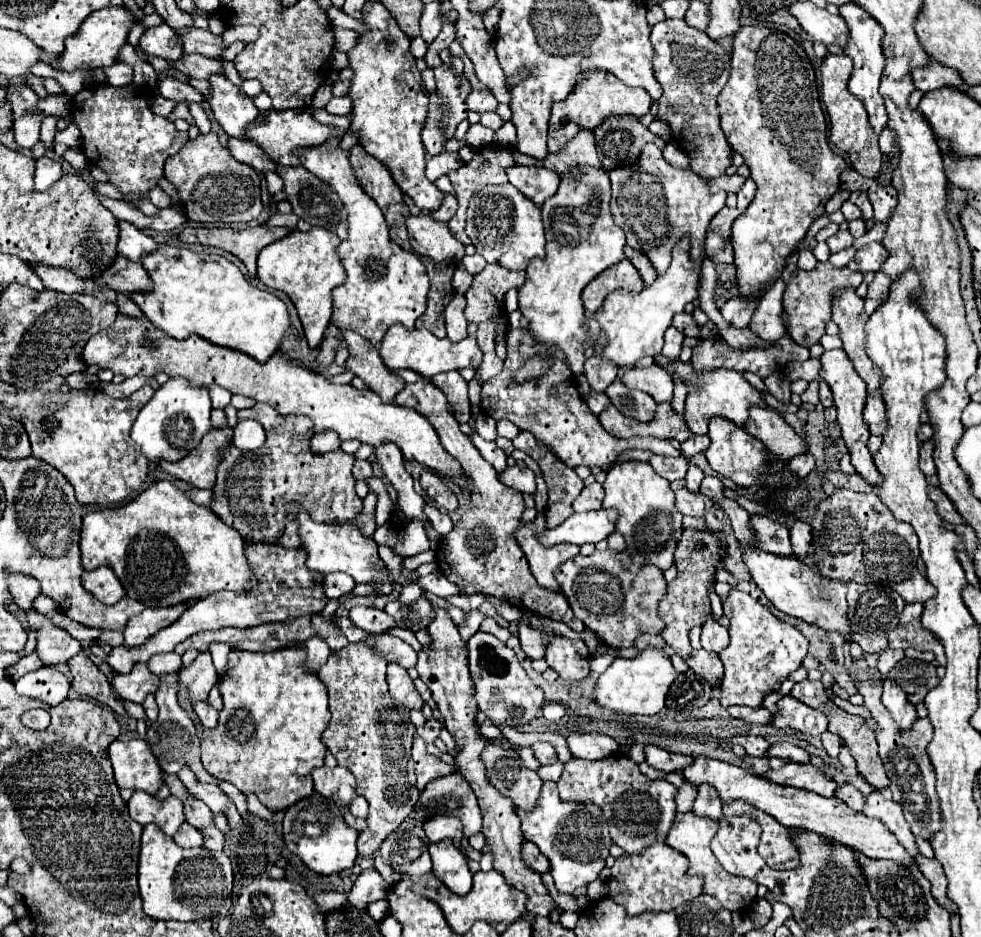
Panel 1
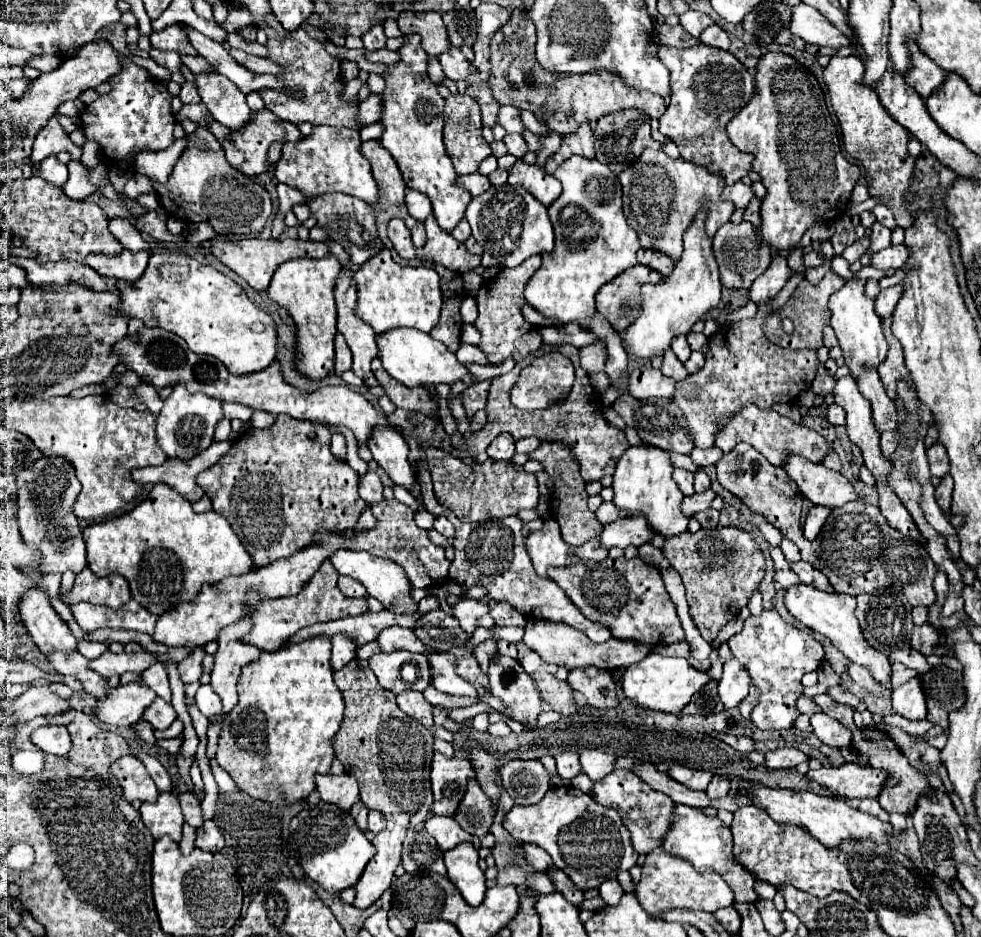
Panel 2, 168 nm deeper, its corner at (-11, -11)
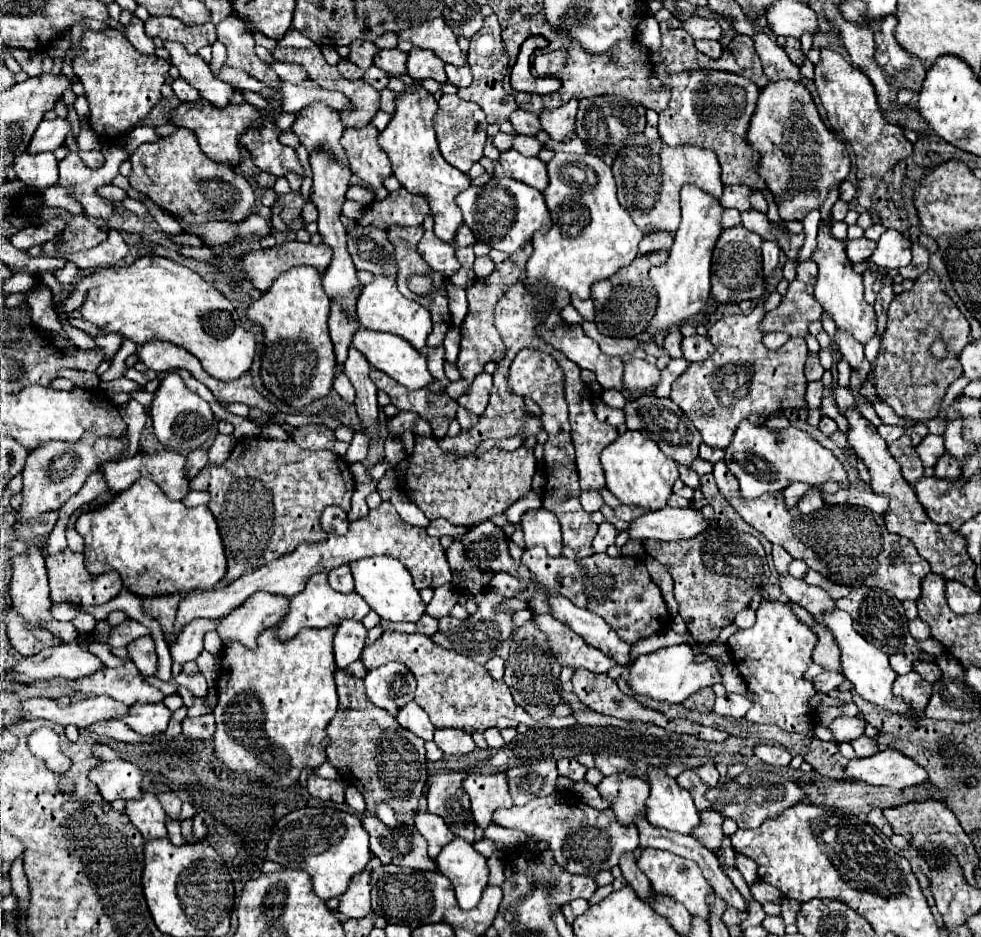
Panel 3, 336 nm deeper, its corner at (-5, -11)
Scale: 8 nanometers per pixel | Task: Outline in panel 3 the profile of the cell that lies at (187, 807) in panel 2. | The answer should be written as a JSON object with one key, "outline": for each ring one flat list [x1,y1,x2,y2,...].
{"outline":[[164,792,164,794,158,794,158,798,160,798,160,802,162,802,162,806,164,806,166,814,168,814,170,818,174,818,174,820,180,820,182,800,180,800,176,794,172,794,172,792]]}

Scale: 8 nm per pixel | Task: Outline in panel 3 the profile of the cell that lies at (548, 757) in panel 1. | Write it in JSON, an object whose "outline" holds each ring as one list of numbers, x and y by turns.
{"outline":[[562,758,562,760,558,760,558,774,578,782,578,780,584,778,586,766,582,766,576,758]]}

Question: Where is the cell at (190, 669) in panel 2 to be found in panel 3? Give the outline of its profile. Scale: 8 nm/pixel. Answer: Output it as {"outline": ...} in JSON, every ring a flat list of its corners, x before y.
{"outline":[[194,620,194,622,190,622,182,630,180,638,176,638,176,642,170,644,172,660,178,662,178,664,186,664,186,662,196,660,200,656,200,652,204,650,202,638,210,630,216,630,216,622,212,622,212,620]]}

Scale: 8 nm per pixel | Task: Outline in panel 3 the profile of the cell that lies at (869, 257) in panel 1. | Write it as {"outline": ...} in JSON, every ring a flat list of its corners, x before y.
{"outline":[[888,230,880,236,878,246,870,260,882,268,902,268,910,264,910,242,896,230]]}

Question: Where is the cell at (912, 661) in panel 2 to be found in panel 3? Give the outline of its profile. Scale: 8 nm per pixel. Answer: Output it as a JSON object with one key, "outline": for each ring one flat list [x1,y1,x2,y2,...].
{"outline":[[916,660,914,672,918,672,928,682,934,682,934,680,940,678,940,668,934,662,926,662,926,660]]}

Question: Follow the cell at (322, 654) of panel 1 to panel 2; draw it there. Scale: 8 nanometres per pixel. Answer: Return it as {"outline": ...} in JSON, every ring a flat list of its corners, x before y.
{"outline":[[346,634,334,636,332,638,332,668,340,670,354,658,356,658,356,644]]}

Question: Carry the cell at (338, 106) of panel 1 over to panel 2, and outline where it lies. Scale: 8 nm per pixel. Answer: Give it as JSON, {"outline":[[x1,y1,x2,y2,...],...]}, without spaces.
{"outline":[[370,94,362,104,360,104,360,122,364,126,374,124,382,118,382,96,378,94]]}

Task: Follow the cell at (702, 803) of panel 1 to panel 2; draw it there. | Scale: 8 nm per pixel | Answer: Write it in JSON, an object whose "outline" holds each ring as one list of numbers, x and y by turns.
{"outline":[[714,776,712,778,712,782,708,784,708,790,706,790,706,794,710,796,710,798,722,798,722,796,726,796,728,794,728,790,730,790,730,782,728,782,728,778,726,776]]}

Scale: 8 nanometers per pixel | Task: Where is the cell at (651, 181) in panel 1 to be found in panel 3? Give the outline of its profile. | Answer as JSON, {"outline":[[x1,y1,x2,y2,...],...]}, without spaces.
{"outline":[[636,134,626,140,624,148,618,152,614,160,614,178,618,184,618,202,628,210,634,224,642,230,642,234,652,232,668,232,674,234,680,224,680,190,686,184,696,184,712,198,720,200,722,180,720,180,720,164,712,150,696,148,696,146,678,146,670,148,664,142,644,144,644,134]]}

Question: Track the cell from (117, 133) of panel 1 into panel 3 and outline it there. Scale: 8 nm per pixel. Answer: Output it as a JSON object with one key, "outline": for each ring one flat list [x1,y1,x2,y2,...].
{"outline":[[118,30,86,32,82,40,82,52,74,58,72,66,90,102,90,128,98,136,106,134,106,130,128,134,138,124,146,122,152,108,162,102,160,88,170,70,170,62,158,56,140,54]]}

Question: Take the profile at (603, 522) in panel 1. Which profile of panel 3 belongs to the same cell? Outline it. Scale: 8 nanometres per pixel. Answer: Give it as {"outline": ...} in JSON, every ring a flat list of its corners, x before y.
{"outline":[[660,508,654,512,642,514,642,518,634,518,630,522,630,528,626,528,626,534,630,540,684,540,692,538,698,532,706,530,708,522,702,518,700,512,692,508]]}

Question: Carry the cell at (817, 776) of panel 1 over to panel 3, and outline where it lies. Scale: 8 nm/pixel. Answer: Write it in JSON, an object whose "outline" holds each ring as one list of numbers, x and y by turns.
{"outline":[[882,750,870,758,854,758,848,762,844,774,872,786,898,790,918,786,928,780,926,770,898,750]]}

